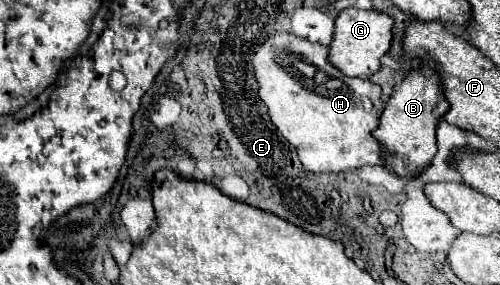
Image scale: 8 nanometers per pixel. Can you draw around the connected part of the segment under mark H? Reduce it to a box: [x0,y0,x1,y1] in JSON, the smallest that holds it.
[252,34,384,172]

